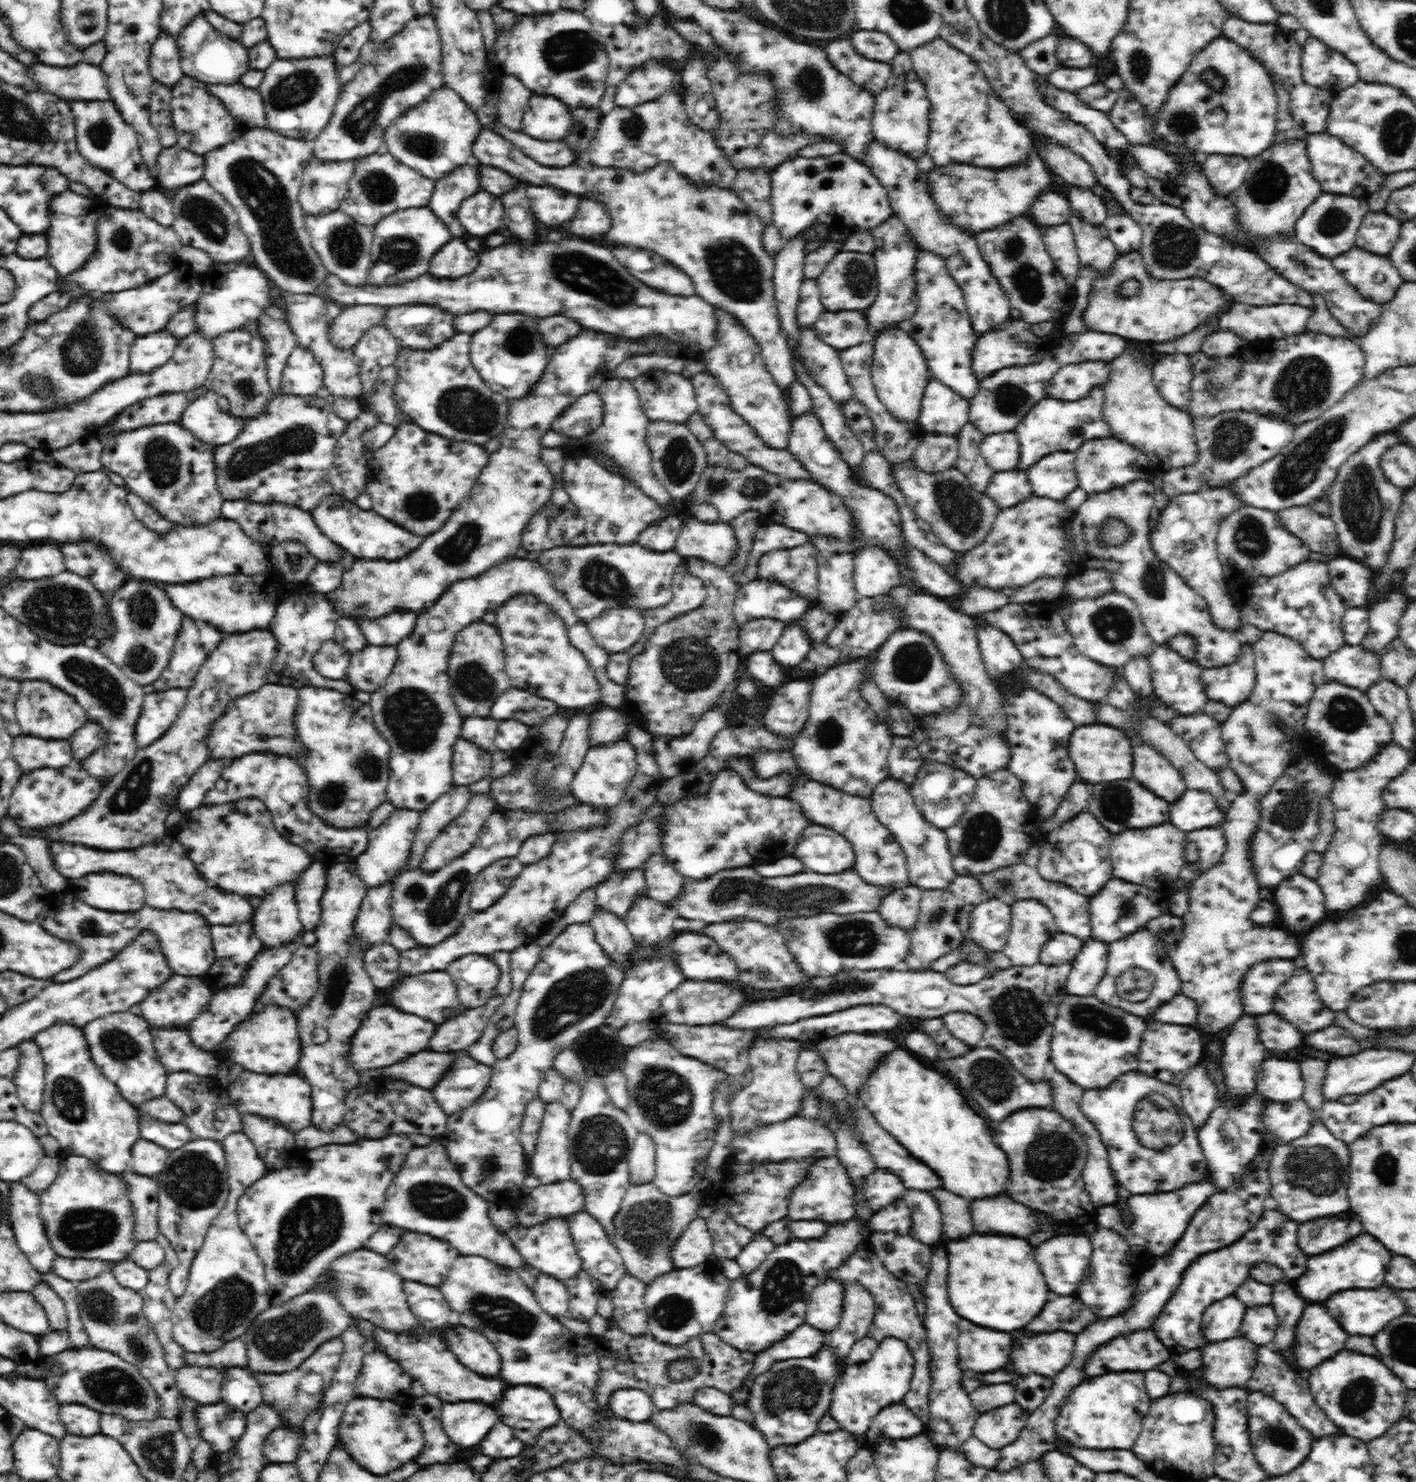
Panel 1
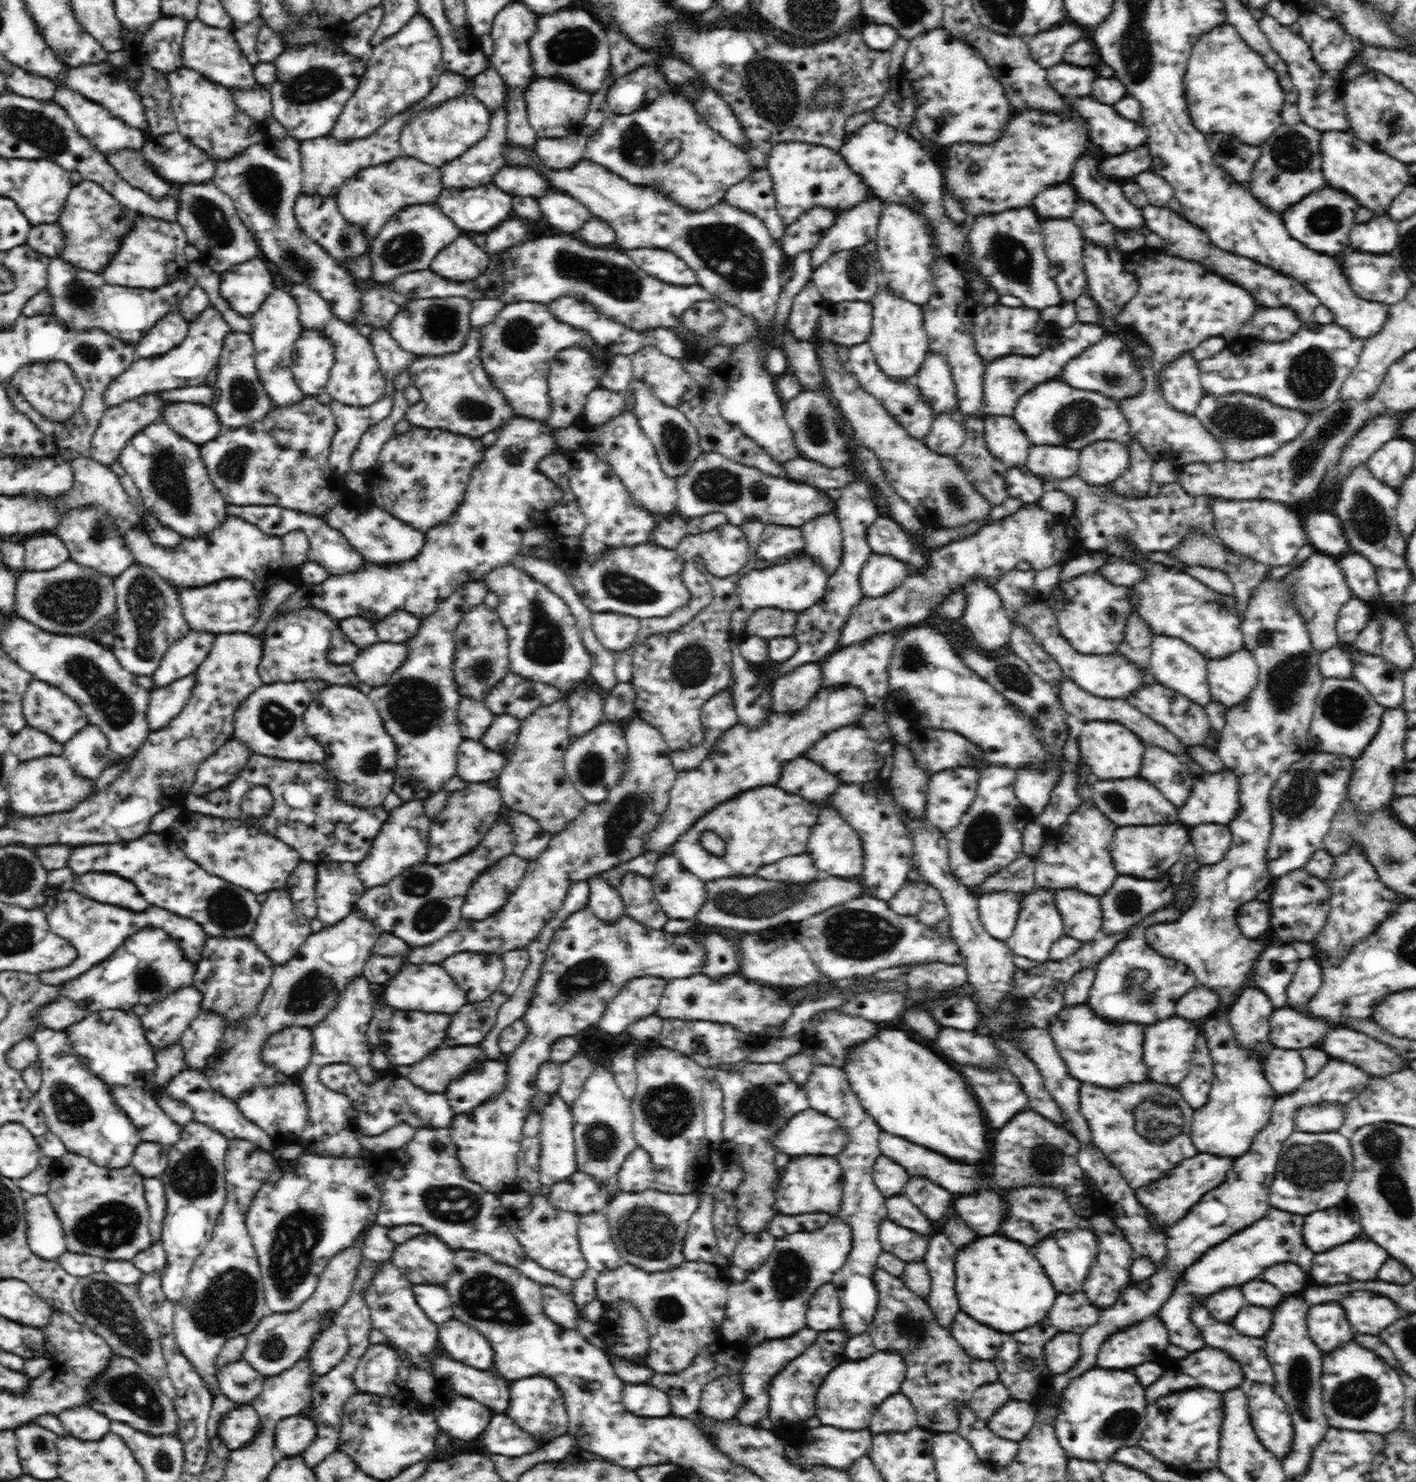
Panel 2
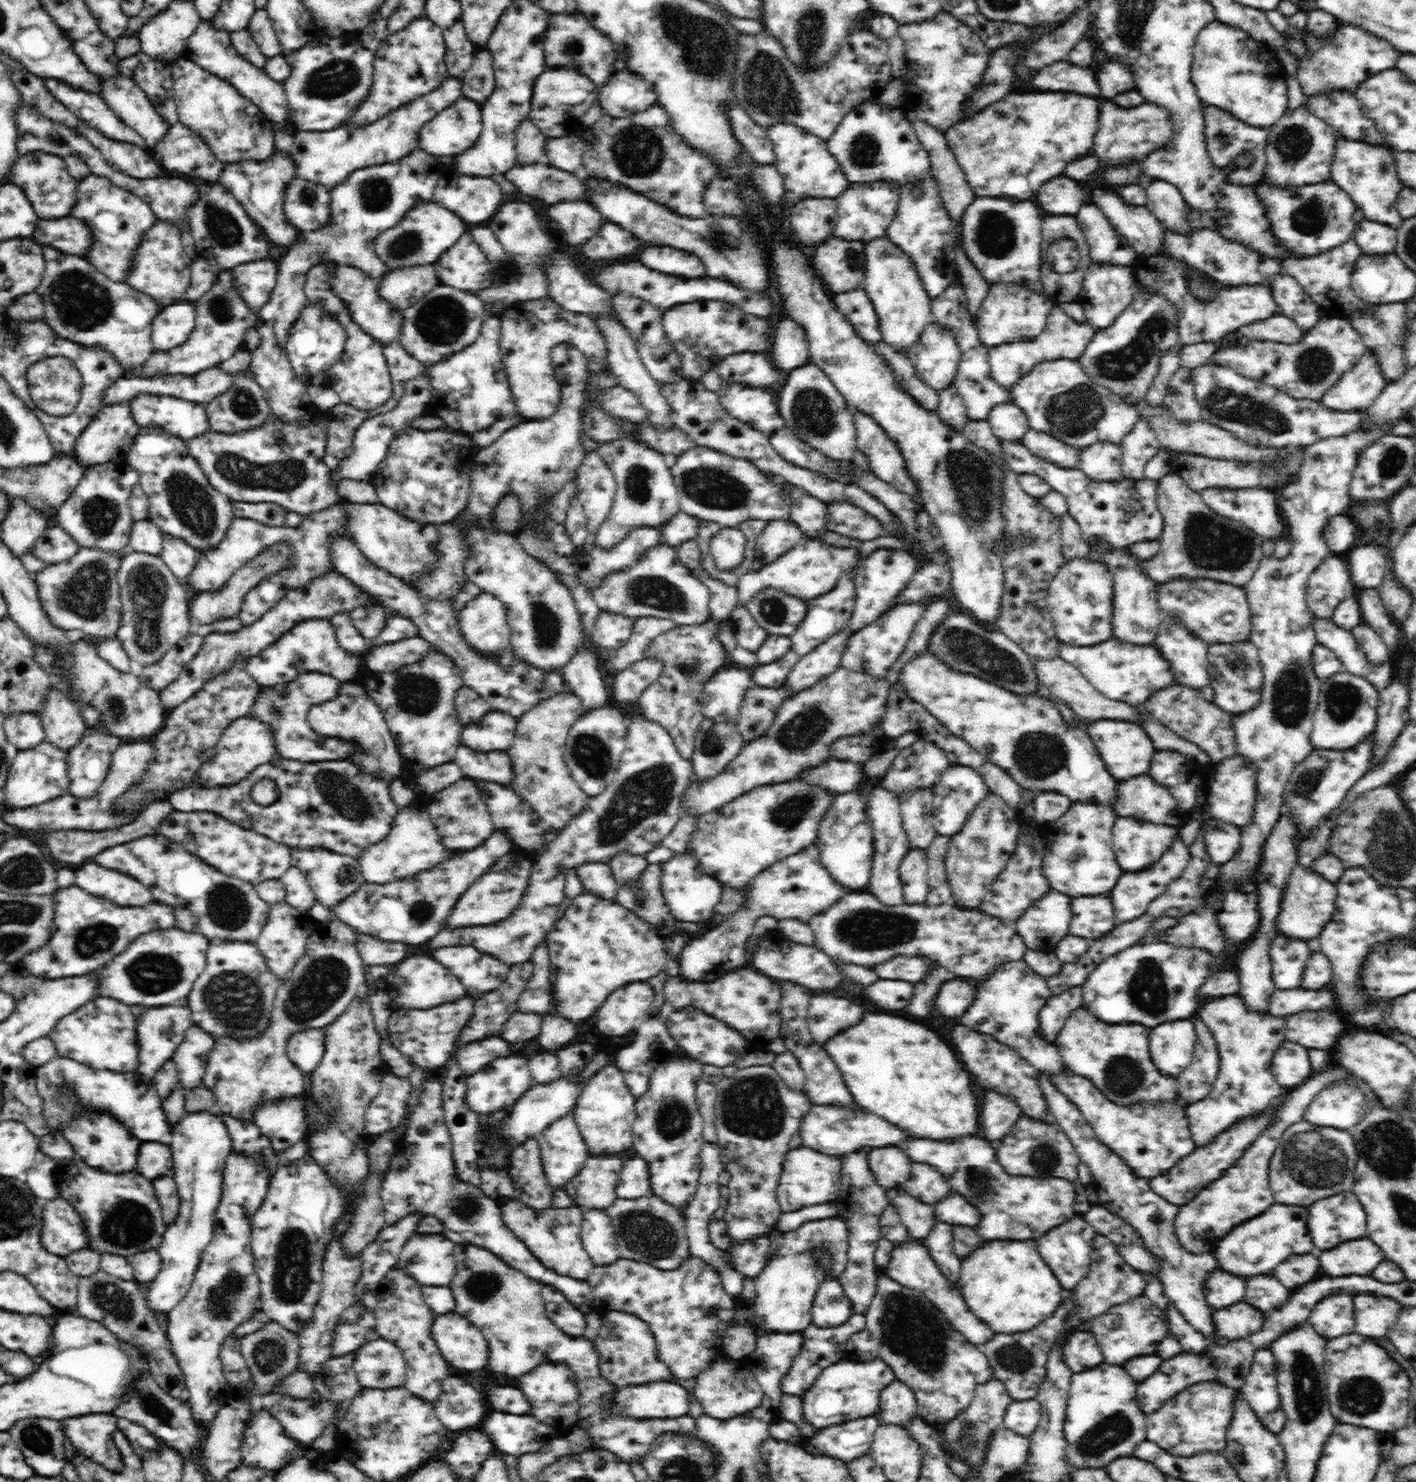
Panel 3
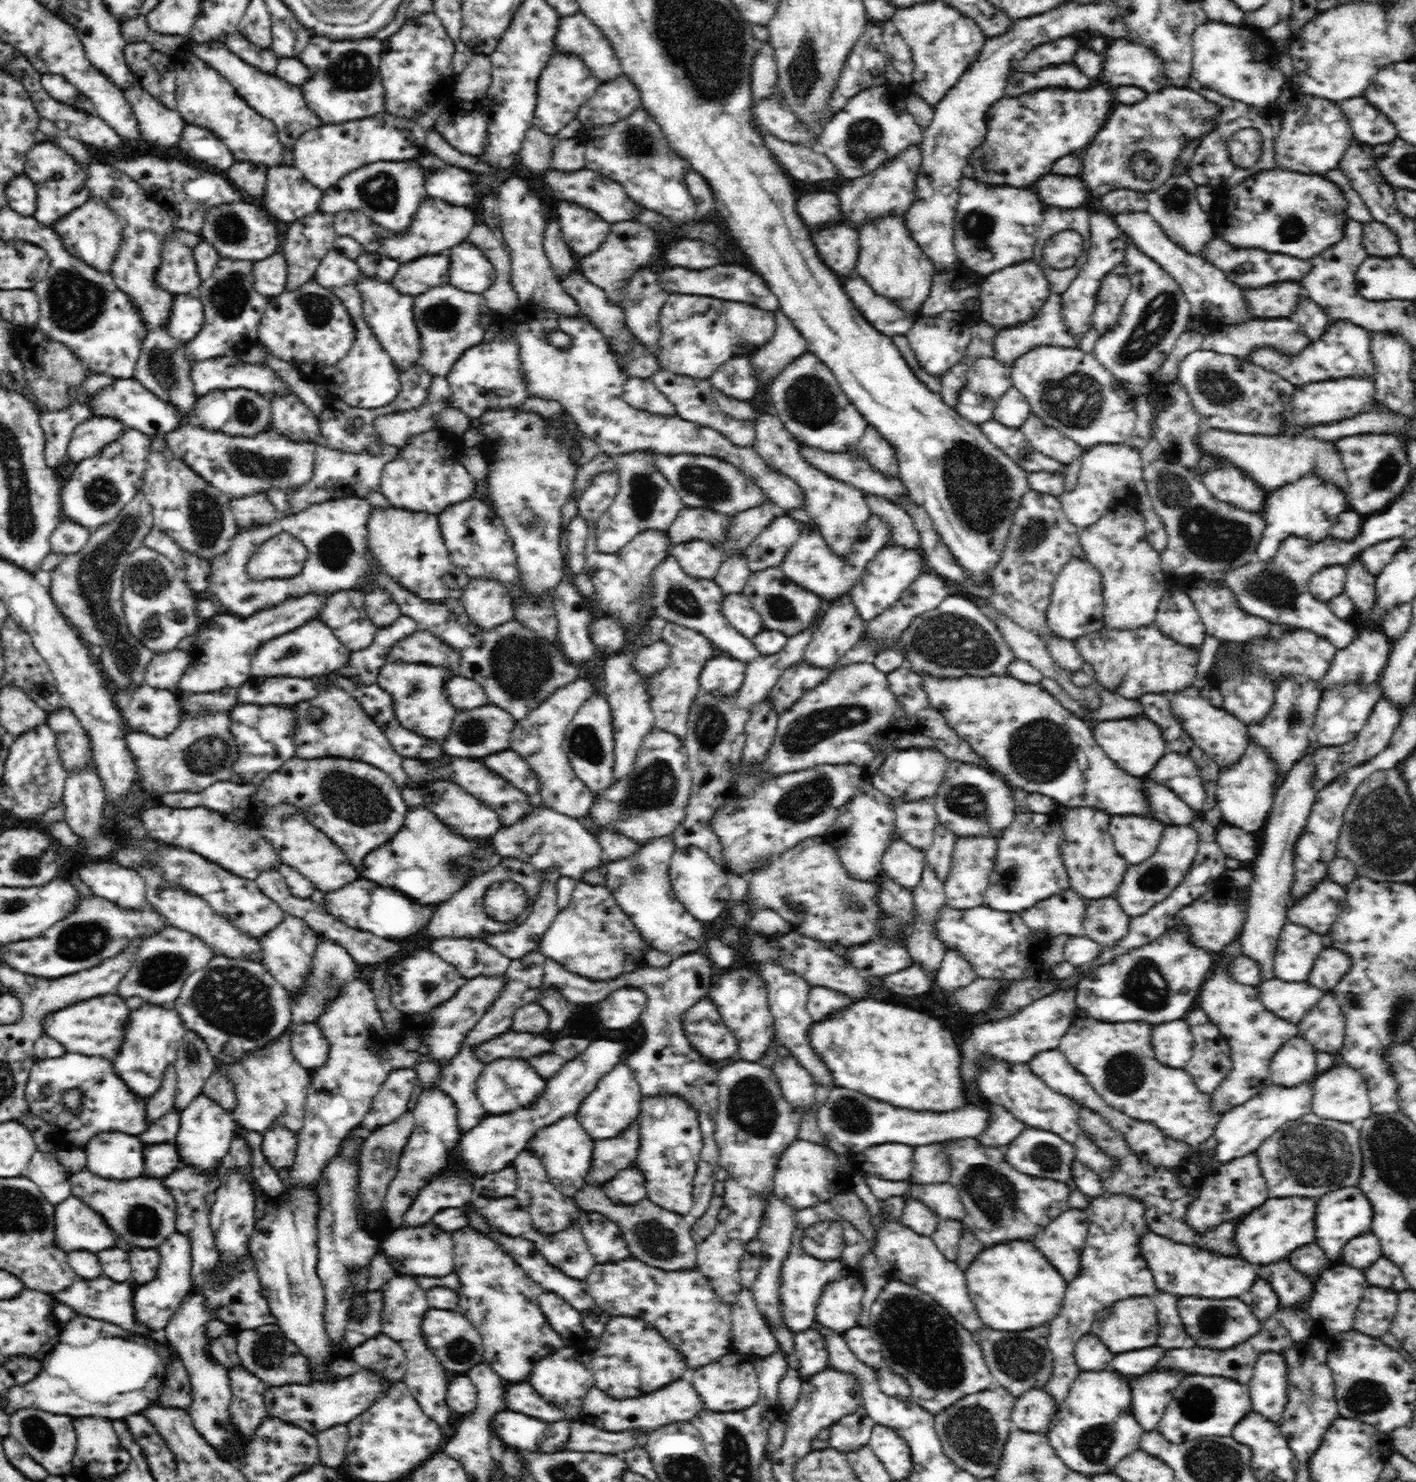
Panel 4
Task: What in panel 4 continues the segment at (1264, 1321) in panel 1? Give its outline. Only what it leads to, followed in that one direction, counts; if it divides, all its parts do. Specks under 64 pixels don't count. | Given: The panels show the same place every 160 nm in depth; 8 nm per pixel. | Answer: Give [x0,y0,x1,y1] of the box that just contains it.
[1177,1295,1262,1351]

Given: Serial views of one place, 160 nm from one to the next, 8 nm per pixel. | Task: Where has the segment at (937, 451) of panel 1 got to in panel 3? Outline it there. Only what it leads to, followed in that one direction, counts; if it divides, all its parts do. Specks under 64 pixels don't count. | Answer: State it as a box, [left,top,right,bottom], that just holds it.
[937,386,971,434]

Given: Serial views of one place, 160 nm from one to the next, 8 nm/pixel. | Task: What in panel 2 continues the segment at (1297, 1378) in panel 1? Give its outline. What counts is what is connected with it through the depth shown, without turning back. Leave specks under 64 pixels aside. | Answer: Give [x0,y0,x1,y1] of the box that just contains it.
[1190,1301,1276,1390]

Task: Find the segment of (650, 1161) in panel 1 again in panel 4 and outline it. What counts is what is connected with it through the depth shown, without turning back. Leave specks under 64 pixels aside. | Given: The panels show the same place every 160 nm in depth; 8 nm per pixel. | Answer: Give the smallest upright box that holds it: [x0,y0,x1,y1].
[602,1167,647,1205]

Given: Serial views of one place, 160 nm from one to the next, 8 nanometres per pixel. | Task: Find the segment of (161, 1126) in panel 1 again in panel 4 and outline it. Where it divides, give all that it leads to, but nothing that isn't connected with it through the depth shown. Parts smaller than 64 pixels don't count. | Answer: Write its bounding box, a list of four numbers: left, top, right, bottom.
[25,1052,152,1148]

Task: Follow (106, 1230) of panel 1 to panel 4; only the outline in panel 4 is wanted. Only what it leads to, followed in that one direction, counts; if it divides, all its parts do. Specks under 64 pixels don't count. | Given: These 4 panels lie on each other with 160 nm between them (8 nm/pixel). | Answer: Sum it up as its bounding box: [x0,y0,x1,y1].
[70,1167,176,1251]

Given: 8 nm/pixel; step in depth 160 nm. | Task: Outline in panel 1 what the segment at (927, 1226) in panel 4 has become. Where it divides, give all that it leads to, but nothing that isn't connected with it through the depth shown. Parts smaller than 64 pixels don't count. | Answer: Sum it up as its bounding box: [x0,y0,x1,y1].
[867,1199,912,1235]

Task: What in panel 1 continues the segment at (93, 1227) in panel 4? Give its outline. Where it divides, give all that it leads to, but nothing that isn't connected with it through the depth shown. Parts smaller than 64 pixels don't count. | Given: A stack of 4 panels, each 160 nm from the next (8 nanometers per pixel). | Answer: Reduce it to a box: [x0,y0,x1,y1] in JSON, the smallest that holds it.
[8,1182,57,1272]

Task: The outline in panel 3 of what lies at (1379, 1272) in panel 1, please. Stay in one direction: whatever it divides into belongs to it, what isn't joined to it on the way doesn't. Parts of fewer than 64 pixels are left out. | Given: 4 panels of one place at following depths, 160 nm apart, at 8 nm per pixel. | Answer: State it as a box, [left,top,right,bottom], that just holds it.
[1318,1238,1384,1276]

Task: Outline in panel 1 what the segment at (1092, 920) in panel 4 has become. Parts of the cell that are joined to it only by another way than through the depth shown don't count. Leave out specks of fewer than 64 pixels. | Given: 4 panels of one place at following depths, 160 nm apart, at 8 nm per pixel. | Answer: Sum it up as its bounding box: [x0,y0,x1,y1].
[972,846,1091,941]

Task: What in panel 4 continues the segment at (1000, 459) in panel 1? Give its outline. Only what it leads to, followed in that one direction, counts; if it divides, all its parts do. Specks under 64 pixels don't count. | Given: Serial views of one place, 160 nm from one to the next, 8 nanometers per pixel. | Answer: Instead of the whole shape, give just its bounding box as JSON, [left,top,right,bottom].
[993,387,1031,430]

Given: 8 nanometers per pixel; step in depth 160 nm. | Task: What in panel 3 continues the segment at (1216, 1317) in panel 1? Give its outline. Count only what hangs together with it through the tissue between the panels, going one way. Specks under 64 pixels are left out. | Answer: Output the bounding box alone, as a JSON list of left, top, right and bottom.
[1203,1269,1246,1310]

